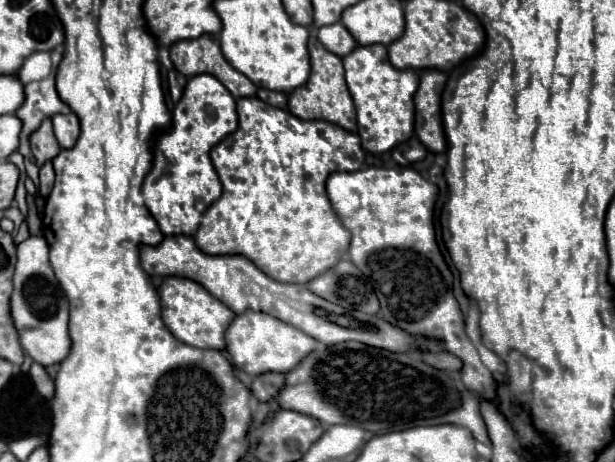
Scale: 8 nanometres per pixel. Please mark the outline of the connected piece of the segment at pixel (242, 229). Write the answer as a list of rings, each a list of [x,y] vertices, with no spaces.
[[[257,97],[237,99],[237,113],[237,131],[211,151],[211,161],[223,183],[223,195],[205,211],[199,231],[195,233],[195,243],[209,255],[243,255],[281,283],[309,283],[335,267],[349,249],[351,235],[329,203],[325,181],[335,171],[363,169],[365,151],[361,139],[327,121],[303,121]]]

